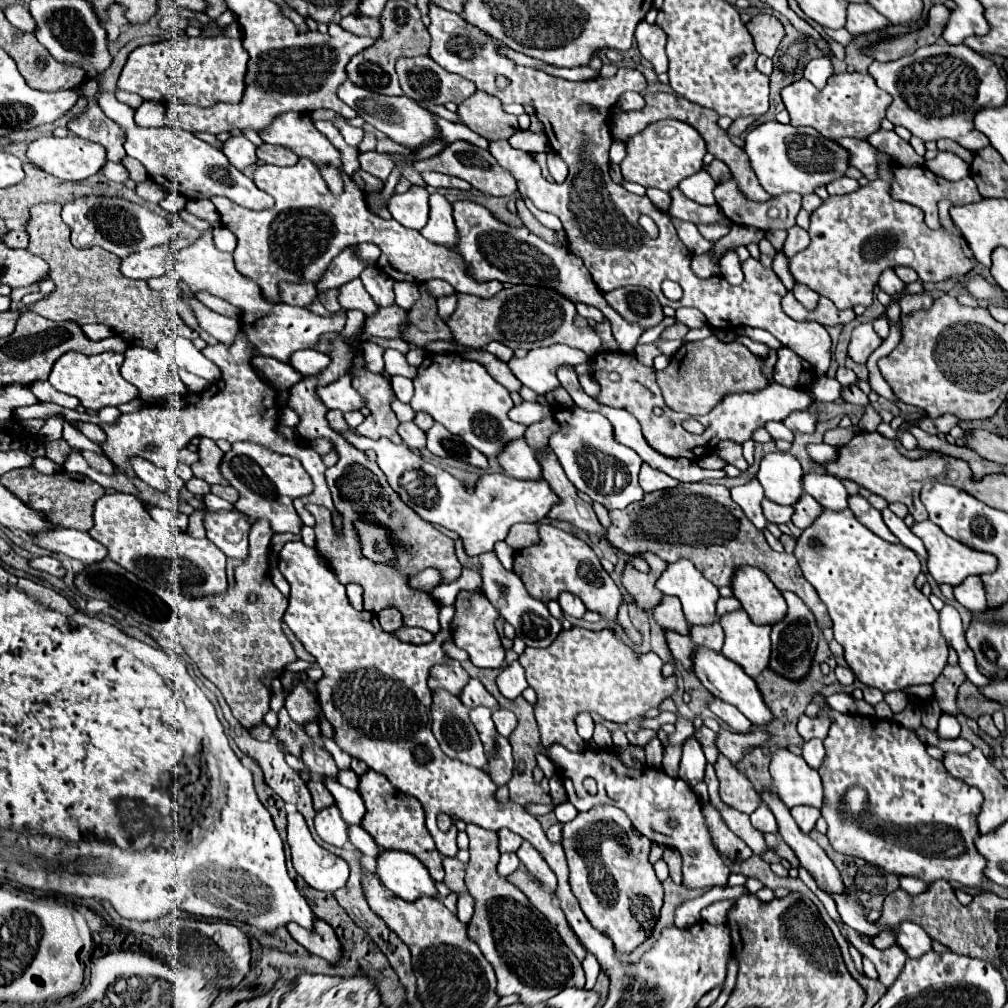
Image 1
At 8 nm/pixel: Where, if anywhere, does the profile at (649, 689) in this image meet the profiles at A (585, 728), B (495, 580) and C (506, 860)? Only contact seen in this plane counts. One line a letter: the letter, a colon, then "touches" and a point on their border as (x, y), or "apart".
A: touches (577, 726)
B: touches (546, 646)
C: apart

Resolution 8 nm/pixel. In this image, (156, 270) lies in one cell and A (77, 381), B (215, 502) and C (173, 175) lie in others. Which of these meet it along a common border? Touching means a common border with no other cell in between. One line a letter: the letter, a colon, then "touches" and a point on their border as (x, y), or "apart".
A: apart
B: apart
C: apart

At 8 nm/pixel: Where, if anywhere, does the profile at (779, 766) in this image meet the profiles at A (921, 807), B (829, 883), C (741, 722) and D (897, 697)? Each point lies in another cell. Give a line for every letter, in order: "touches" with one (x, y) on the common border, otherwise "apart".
A: touches (823, 787)
B: touches (779, 799)
C: apart
D: apart

